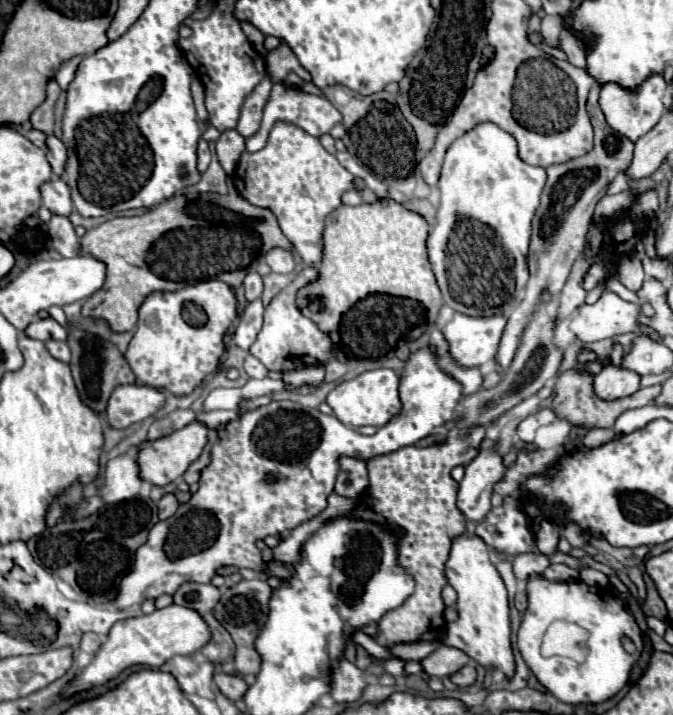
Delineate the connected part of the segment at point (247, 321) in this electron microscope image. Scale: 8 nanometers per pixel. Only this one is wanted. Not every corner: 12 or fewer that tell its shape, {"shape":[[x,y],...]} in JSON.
{"shape":[[262,299],[248,303],[234,343],[250,349],[262,329]]}

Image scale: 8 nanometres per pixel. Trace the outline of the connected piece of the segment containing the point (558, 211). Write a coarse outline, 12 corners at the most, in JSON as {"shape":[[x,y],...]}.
{"shape":[[586,105],[592,151],[546,169],[532,221],[526,297],[496,355],[516,353],[540,291],[560,295],[596,203],[632,161],[634,143]]}

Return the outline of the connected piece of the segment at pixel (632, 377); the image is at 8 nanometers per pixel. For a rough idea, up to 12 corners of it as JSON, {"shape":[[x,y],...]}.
{"shape":[[614,343],[606,365],[594,377],[594,393],[612,401],[640,389],[638,373],[618,369],[622,345]]}

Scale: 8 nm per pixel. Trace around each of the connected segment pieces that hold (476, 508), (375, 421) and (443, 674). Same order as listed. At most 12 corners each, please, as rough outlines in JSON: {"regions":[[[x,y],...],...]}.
{"regions":[[[484,441],[466,465],[458,509],[478,523],[492,509],[492,487],[504,475],[502,457]],[[374,369],[328,393],[350,427],[386,425],[402,411],[398,373]],[[442,645],[422,667],[428,675],[446,679],[462,669],[470,657]]]}

